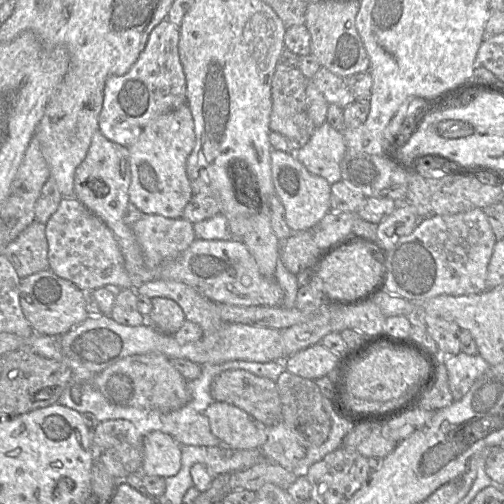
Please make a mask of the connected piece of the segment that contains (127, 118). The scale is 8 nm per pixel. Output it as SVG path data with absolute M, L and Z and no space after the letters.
M168 20L161 21L151 31L146 47L131 69L124 75L113 75L106 80L99 130L107 139L130 147L148 124L187 103L179 39L180 28Z

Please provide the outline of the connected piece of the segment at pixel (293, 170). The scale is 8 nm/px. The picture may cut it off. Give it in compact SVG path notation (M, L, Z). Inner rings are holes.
M272 148L271 151L272 182L275 193L285 208L285 218L292 232L308 231L315 227L331 210L331 185L320 176L311 174L294 156Z

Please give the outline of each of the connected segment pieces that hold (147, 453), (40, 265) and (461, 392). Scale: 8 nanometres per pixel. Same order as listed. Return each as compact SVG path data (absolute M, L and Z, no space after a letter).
M153 431L143 437L143 446L141 475L168 478L180 471L182 446L171 436Z
M34 220L4 248L3 254L20 279L49 270L46 225Z
M462 351L454 356L441 356L441 361L446 366L450 391L455 401L460 400L491 366L479 354L468 355Z

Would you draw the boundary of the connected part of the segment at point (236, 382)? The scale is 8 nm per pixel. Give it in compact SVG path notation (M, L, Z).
M242 369L226 370L212 380L211 396L215 402L228 403L244 410L267 427L282 422L278 387L269 378L259 377Z

